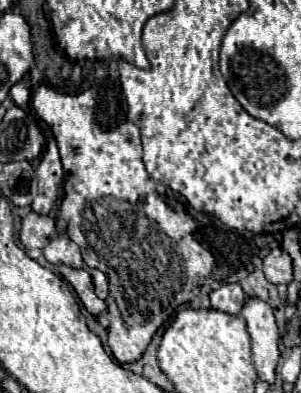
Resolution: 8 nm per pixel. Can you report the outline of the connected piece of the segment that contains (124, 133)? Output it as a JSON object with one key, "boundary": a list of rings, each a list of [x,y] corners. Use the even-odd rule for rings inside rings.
{"boundary":[[[38,85],[32,91],[32,105],[38,117],[52,129],[64,167],[64,197],[60,217],[68,223],[68,237],[80,247],[84,263],[100,269],[110,281],[110,319],[108,345],[118,363],[140,359],[156,329],[186,301],[198,297],[200,287],[214,269],[212,253],[196,237],[196,221],[186,211],[174,211],[162,195],[162,185],[154,181],[142,163],[140,129],[122,121],[116,129],[100,129],[94,121],[96,87],[78,95],[58,93],[50,85]]]}

